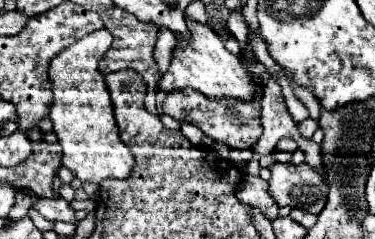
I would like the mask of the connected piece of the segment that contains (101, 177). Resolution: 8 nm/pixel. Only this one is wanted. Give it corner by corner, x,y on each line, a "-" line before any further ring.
99,29
61,51
49,65
49,79
53,81
53,109
49,119
53,121
55,135
63,147
63,165
71,169
75,179
81,183
125,179
135,165
135,157
119,137
109,89
103,73
99,71
99,61
105,57
111,43
111,33
107,29

